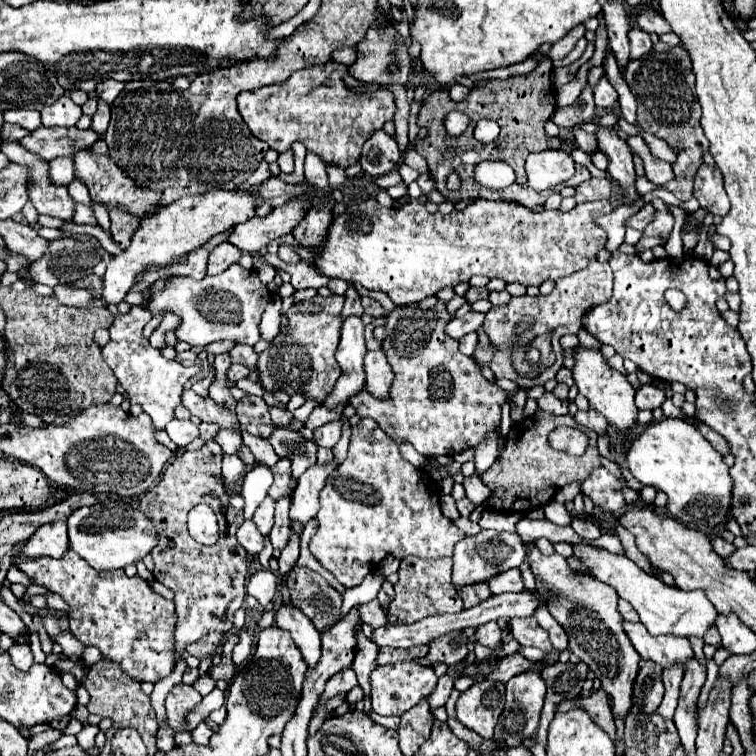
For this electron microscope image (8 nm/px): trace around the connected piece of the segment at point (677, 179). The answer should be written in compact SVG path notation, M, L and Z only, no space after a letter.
M656 43L646 57L634 59L626 65L624 79L638 101L640 127L664 139L670 147L676 147L678 157L672 163L674 179L666 183L666 189L672 191L678 199L688 201L692 197L694 177L704 163L702 155L708 151L708 145L706 145L706 135L702 133L700 127L702 113L700 113L698 97L694 93L694 73L686 49L682 45L672 47L666 43Z

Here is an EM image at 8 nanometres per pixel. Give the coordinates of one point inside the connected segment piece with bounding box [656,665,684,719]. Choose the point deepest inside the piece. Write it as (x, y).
(672, 677)

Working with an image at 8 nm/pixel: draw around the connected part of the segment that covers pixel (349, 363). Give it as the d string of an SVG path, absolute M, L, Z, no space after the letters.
M348 317L342 325L342 337L336 351L336 361L342 369L342 375L322 401L324 407L336 409L338 405L348 405L350 397L358 395L364 389L366 381L364 355L366 355L366 343L364 343L362 319Z

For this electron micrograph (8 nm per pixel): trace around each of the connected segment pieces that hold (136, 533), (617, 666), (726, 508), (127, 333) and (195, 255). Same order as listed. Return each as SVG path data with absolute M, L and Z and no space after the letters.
M80 507L68 517L68 537L70 549L82 555L94 569L112 571L136 563L156 545L156 531L150 519L138 509L122 509L122 507Z
M528 545L528 563L536 577L536 591L546 599L546 605L552 617L568 633L570 651L574 643L574 647L580 651L572 651L572 653L582 663L586 663L602 681L604 691L612 697L612 713L626 715L630 711L630 689L640 669L638 663L642 657L638 657L638 653L630 645L630 639L622 627L624 619L618 613L618 593L614 593L610 585L594 577L574 573L568 567L566 559L558 553L544 557L534 545Z
M662 419L652 423L630 447L628 469L642 485L654 485L668 495L668 513L688 527L718 527L730 517L734 479L724 457L712 449L694 423Z
M132 305L128 313L118 313L108 327L110 331L110 341L106 347L102 347L102 357L106 365L114 371L118 377L118 383L124 387L128 401L142 405L142 409L152 417L154 425L158 429L164 429L166 423L174 417L174 409L180 405L180 395L182 395L182 385L192 376L197 375L202 370L201 364L194 364L184 367L178 361L168 361L160 355L158 349L154 349L148 339L144 339L142 329L144 325L152 319L152 313Z
M234 227L226 229L226 233L220 233L218 237L210 239L204 247L198 247L196 251L192 251L190 257L188 257L188 261L186 261L184 265L172 267L172 269L166 271L166 273L168 273L168 275L170 275L170 273L176 273L176 275L190 275L192 279L200 279L200 277L204 277L204 275L206 275L206 259L208 259L208 253L210 253L218 243L228 241L228 237L232 235L232 231L234 231Z

